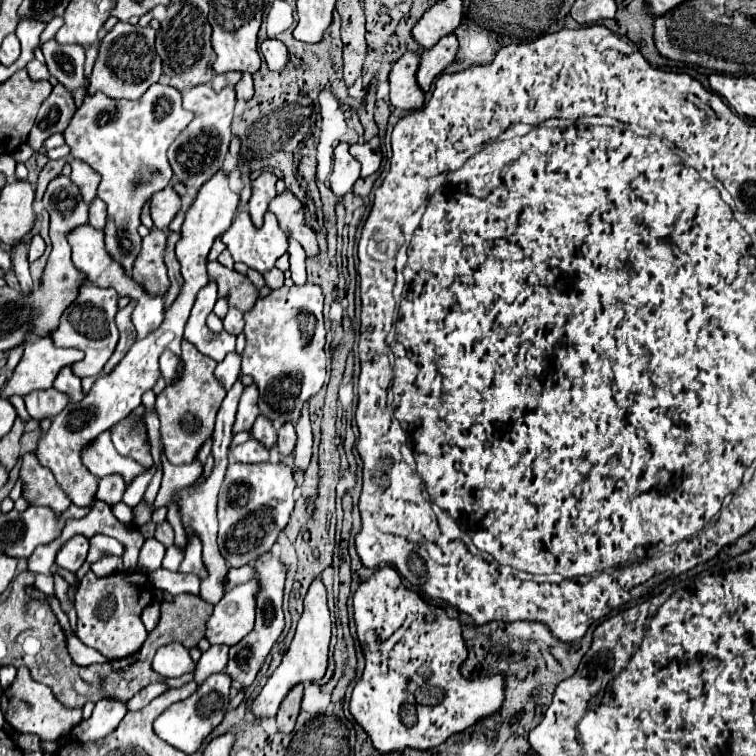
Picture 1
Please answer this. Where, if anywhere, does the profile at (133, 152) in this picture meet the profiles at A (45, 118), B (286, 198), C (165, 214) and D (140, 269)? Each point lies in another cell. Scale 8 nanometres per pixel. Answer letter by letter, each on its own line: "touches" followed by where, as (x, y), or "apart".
A: touches (69, 121)
B: apart
C: touches (157, 191)
D: touches (136, 256)

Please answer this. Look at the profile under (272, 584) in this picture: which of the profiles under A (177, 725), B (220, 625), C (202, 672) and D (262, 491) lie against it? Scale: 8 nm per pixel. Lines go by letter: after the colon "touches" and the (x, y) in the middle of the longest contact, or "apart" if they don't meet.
A: touches (230, 682)
B: touches (254, 614)
C: touches (227, 659)
D: touches (259, 556)

